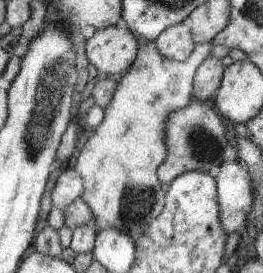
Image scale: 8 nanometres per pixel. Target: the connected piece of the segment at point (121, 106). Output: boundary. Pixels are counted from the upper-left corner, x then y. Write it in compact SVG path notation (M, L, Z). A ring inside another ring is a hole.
M140 38L139 41L140 53L137 55L136 62L129 71L119 76L119 87L115 91L113 103L105 111L104 120L95 129L95 133L89 136L71 166L85 181L85 193L82 199L91 207L95 215L94 225L98 231L115 227L120 231L127 231L135 243L145 235L145 231L149 231L151 223L160 218L165 209L167 193L158 176L161 165L165 163L165 159L168 159L165 123L169 122L171 111L185 109L195 99L193 91L197 73L201 65L210 57L211 50L215 46L214 41L197 44L191 57L179 63L161 55L155 41L144 38Z

